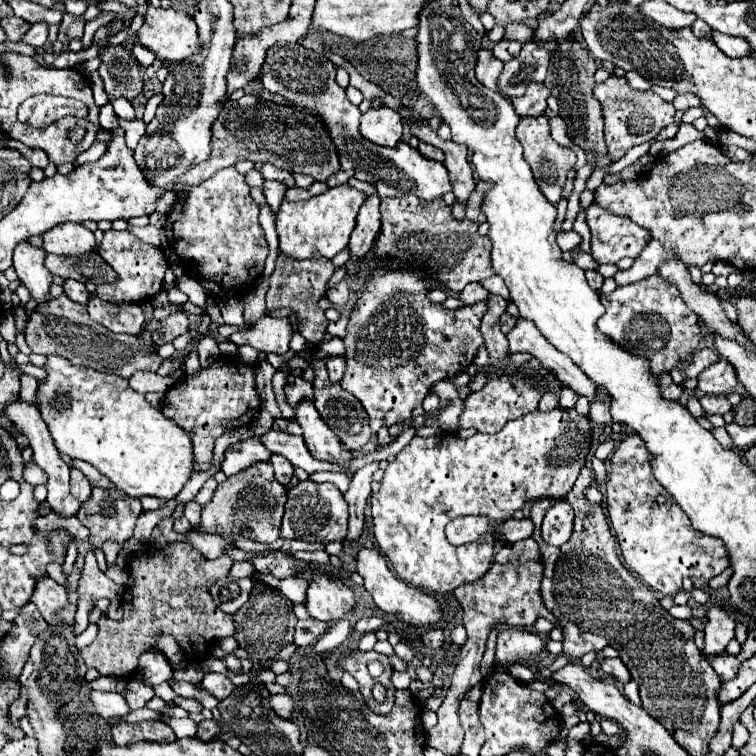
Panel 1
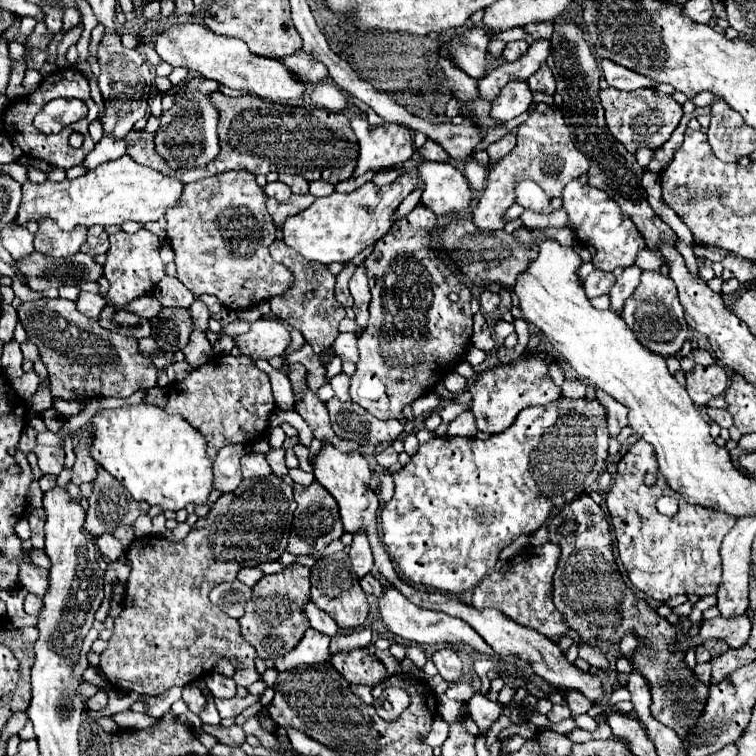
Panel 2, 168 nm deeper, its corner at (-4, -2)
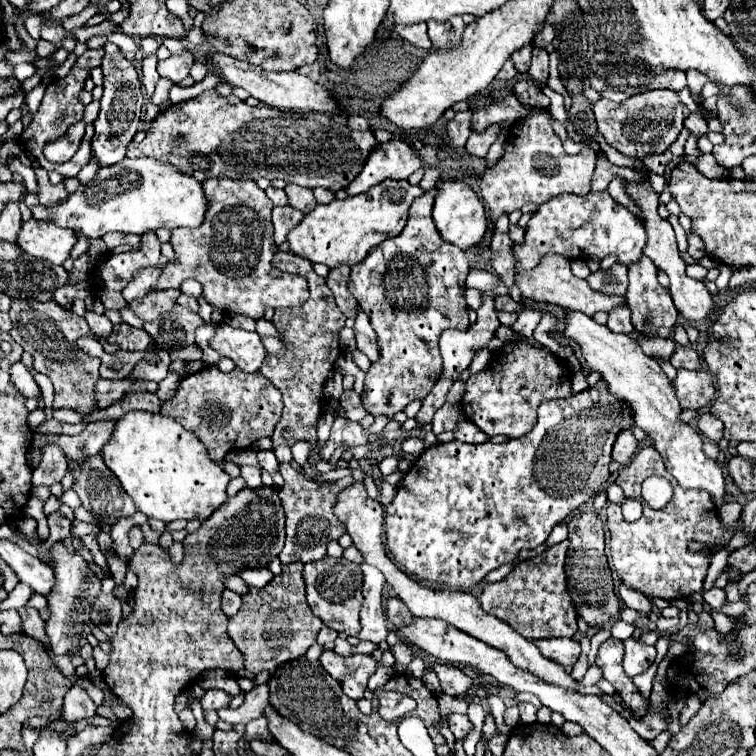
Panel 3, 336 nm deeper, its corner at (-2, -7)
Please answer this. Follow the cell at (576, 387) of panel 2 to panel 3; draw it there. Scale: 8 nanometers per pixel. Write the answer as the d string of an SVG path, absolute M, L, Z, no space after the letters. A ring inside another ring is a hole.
M577 370L575 374L573 374L573 394L579 394L581 390L585 390L585 388L589 388L589 384L587 384L587 376L589 376L589 372L585 372L585 370Z

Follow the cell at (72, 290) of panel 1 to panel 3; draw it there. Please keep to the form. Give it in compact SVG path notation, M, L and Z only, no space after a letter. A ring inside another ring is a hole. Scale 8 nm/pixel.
M87 312L85 320L87 320L91 332L95 336L99 336L99 338L107 338L109 332L113 330L113 324L111 324L111 320L107 316L101 316L101 314L95 314L95 312Z

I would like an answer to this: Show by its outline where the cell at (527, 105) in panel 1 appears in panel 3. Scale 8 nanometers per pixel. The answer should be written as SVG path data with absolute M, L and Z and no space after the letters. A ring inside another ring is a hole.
M539 46L533 48L533 60L531 60L529 76L535 82L539 82L539 84L547 82L547 76L549 76L549 54L543 48L539 48Z

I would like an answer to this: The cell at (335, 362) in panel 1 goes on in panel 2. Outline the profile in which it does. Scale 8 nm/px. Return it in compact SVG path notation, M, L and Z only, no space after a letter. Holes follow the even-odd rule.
M343 371L339 375L335 375L331 381L331 387L335 391L335 397L341 399L341 401L349 401L349 375L345 375Z

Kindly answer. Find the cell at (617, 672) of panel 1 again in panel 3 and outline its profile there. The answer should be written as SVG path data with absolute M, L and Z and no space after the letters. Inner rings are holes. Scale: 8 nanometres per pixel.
M537 640L541 654L561 666L573 666L581 654L581 646L575 640Z

